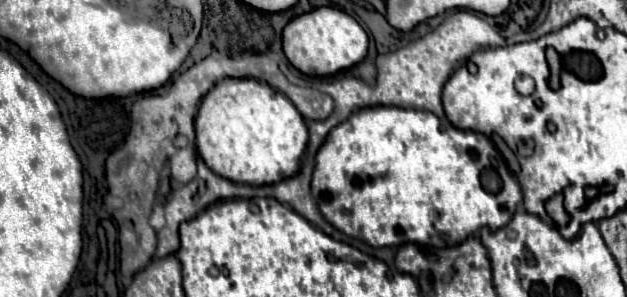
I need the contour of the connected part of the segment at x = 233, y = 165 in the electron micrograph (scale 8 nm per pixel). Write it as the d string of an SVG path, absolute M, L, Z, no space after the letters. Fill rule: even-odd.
M222 78L200 102L194 118L196 150L220 176L262 186L290 178L306 150L308 128L302 114L282 92L254 78Z

